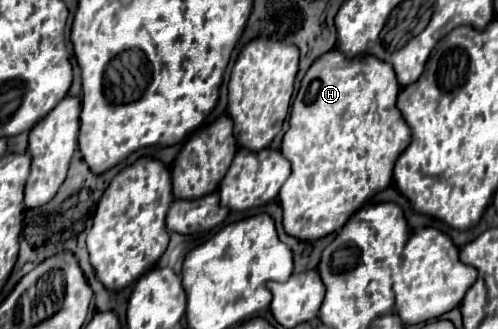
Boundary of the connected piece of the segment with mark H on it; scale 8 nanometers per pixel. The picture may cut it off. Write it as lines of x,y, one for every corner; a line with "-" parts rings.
339,49
321,55
305,73
293,103
289,131
283,137
281,153
291,161
291,175
279,191
285,233
301,241
317,241
339,231
361,205
387,189
393,179
393,167
399,155
411,143
411,129
397,109
399,83
391,63
375,55
357,55
347,59

